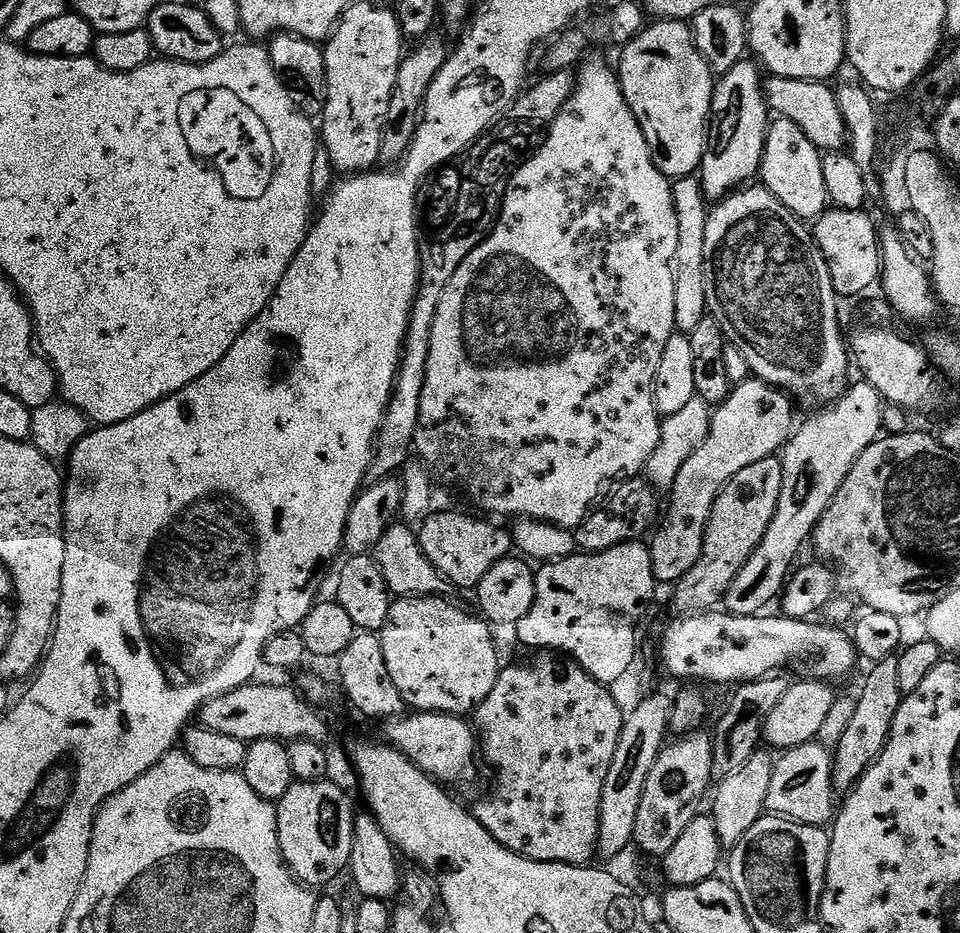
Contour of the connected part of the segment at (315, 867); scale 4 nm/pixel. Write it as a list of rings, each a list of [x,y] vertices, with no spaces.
[[[331,779],[318,782],[294,782],[290,790],[286,790],[286,794],[276,804],[278,842],[280,852],[284,856],[284,863],[301,884],[316,890],[320,890],[323,884],[338,879],[340,875],[345,875],[354,842],[354,822],[358,815],[357,811],[352,810],[351,798],[338,785],[332,783]]]

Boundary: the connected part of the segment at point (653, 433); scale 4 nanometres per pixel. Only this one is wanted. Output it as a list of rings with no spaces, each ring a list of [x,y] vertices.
[[[591,60],[579,69],[572,97],[566,106],[560,108],[542,143],[509,175],[504,203],[500,205],[500,214],[492,231],[470,253],[466,262],[454,270],[454,278],[450,278],[450,286],[446,286],[446,294],[442,294],[438,318],[434,318],[432,327],[430,362],[426,370],[426,386],[422,386],[422,406],[414,445],[415,455],[423,460],[439,483],[441,480],[457,488],[478,507],[500,516],[545,520],[547,524],[569,530],[575,530],[587,518],[590,509],[601,499],[600,491],[604,487],[607,489],[625,474],[639,473],[654,454],[662,417],[654,406],[652,387],[666,342],[670,342],[677,331],[674,270],[678,254],[678,214],[674,210],[672,180],[654,166],[642,126],[638,126],[638,118],[634,118],[620,89],[619,75],[613,69],[611,72],[602,61]]]

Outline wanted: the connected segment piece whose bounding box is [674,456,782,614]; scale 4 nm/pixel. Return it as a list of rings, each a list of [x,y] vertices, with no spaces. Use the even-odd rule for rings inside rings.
[[[767,456],[764,460],[738,470],[730,482],[721,488],[712,507],[712,513],[706,526],[706,538],[702,554],[688,573],[674,585],[676,604],[681,613],[695,614],[712,610],[723,601],[730,590],[730,582],[742,570],[766,534],[770,518],[778,506],[778,494],[782,490],[782,466],[776,456]]]

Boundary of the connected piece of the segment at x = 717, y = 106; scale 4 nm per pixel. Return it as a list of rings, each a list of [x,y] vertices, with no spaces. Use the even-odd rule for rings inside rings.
[[[745,58],[719,77],[712,94],[712,114],[708,146],[698,175],[709,201],[719,202],[737,191],[760,171],[764,143],[770,123],[770,109],[760,80],[761,69],[751,59]]]

